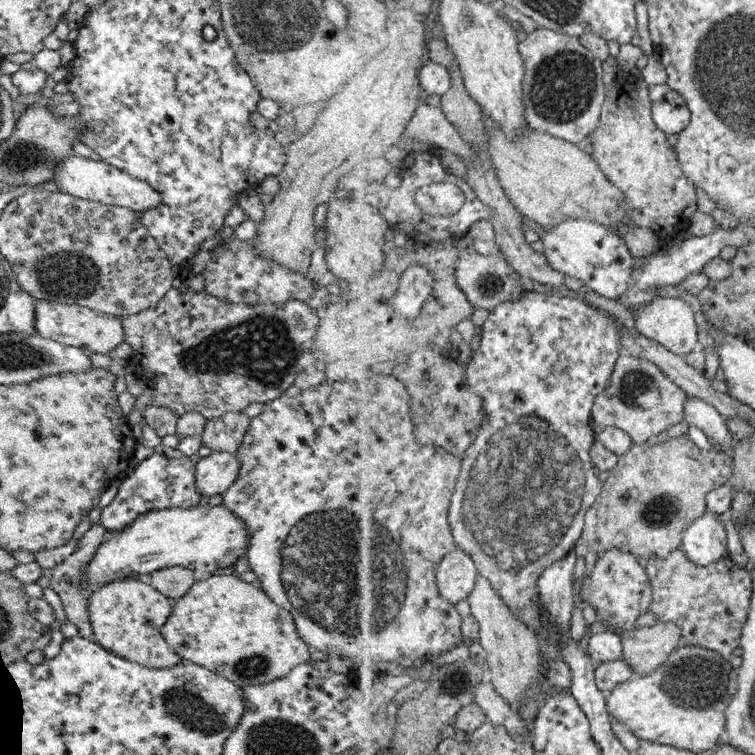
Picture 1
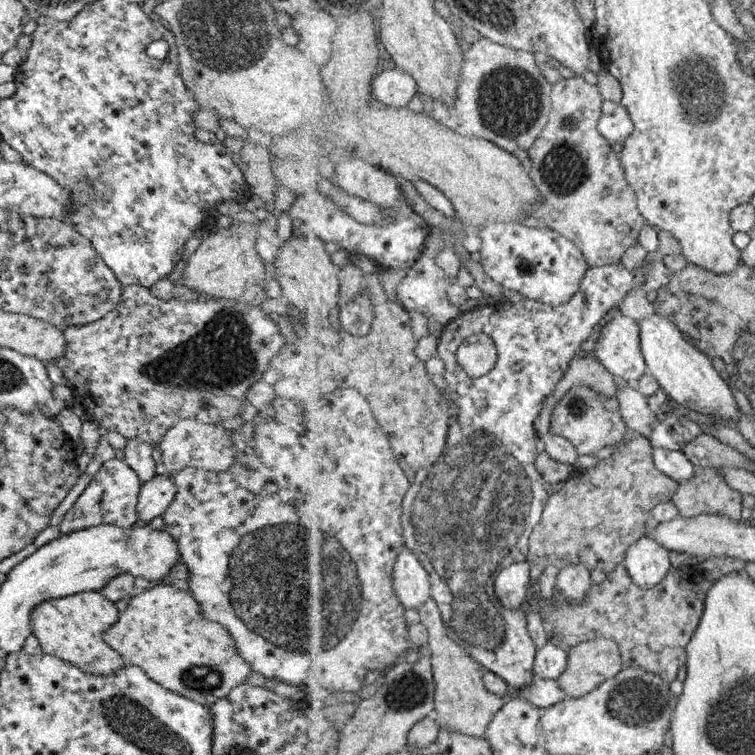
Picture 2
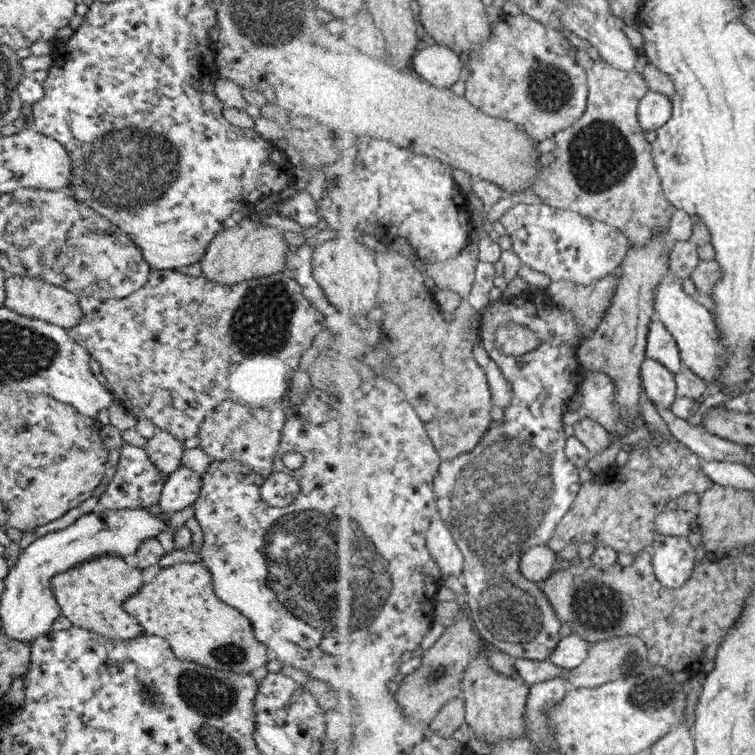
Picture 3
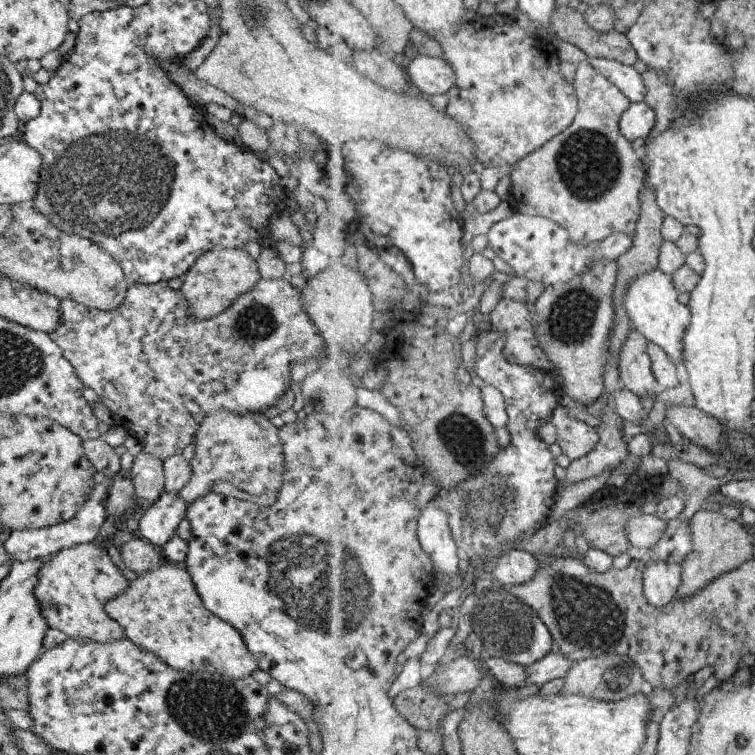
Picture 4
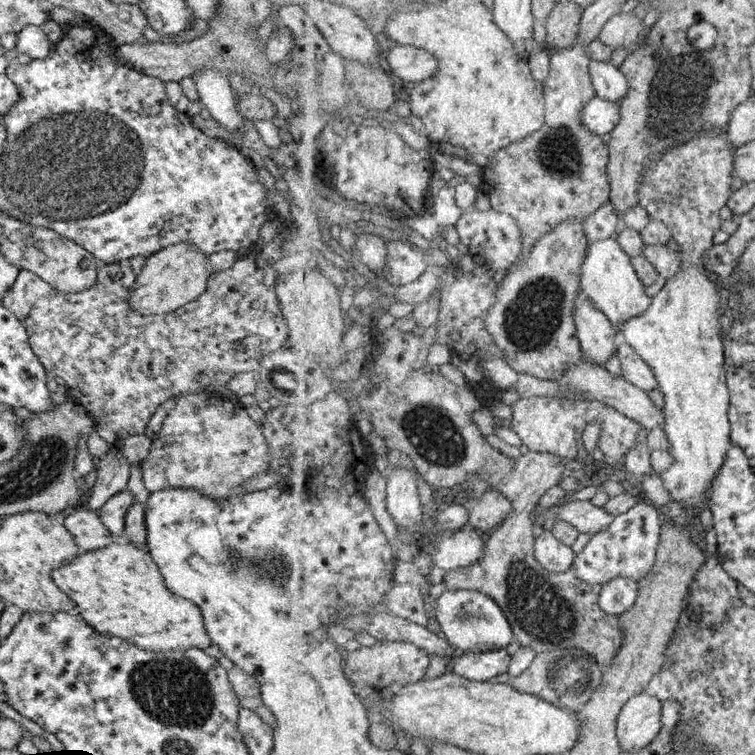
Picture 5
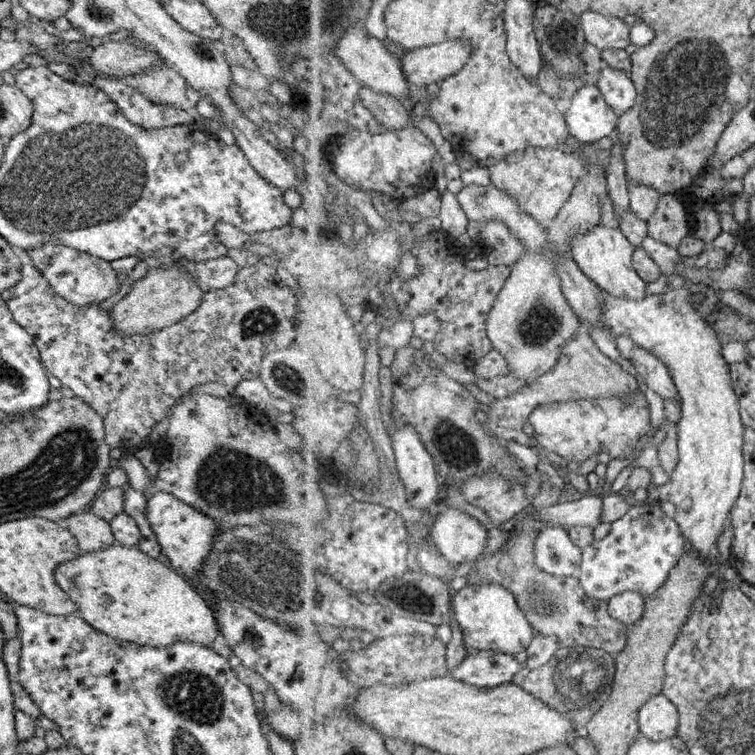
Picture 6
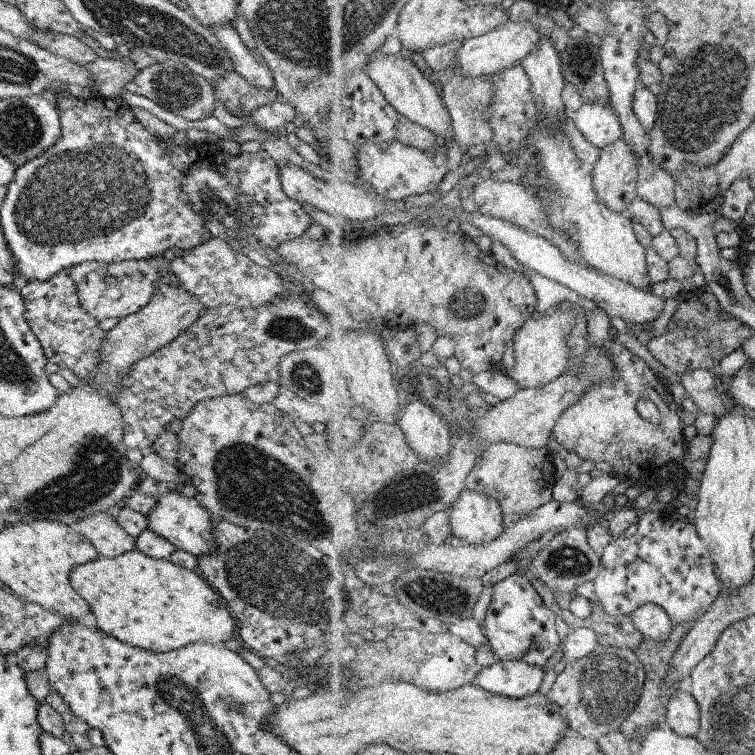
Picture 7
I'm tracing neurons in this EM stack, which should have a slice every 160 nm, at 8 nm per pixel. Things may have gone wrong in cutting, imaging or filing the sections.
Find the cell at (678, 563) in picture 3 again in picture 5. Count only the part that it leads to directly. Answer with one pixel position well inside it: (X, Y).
(617, 597)

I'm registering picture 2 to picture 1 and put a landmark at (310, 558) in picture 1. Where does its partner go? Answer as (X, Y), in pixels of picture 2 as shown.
(259, 575)

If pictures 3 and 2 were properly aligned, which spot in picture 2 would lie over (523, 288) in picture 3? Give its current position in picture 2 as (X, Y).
(488, 301)

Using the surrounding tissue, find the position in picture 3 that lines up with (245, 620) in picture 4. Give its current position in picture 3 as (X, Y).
(253, 606)

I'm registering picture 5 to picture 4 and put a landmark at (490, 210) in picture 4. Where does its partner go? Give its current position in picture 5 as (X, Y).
(460, 201)

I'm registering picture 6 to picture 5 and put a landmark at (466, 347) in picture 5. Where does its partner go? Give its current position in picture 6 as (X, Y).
(475, 349)

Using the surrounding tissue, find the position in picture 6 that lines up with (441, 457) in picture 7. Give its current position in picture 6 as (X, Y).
(415, 450)

